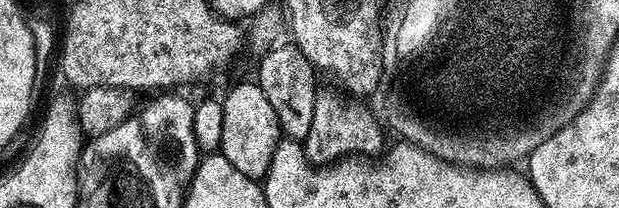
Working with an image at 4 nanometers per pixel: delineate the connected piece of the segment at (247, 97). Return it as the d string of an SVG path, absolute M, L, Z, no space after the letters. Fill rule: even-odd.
M255 81L242 82L228 95L223 95L222 101L224 111L222 112L222 144L219 153L224 154L226 160L230 160L230 164L234 164L238 172L242 172L242 176L262 180L268 175L270 160L274 156L277 144L282 140L280 121L274 116L274 108L270 108L270 100L266 100L266 92L262 92L262 88Z

